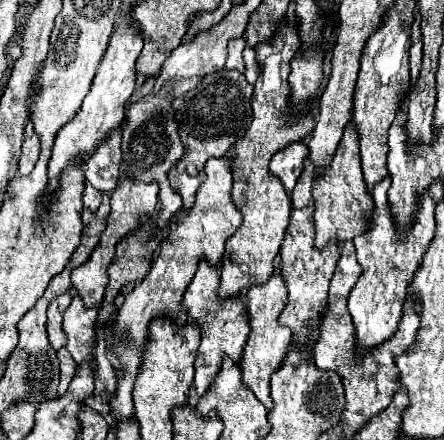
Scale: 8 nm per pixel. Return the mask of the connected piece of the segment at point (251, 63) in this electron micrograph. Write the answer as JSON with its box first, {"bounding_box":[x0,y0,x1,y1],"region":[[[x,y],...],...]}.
{"bounding_box":[243,46,259,84],"region":[[[247,46],[245,52],[243,52],[243,56],[245,56],[245,72],[243,72],[243,76],[247,78],[249,84],[255,84],[255,80],[259,76],[259,68],[255,64],[255,50]]]}

